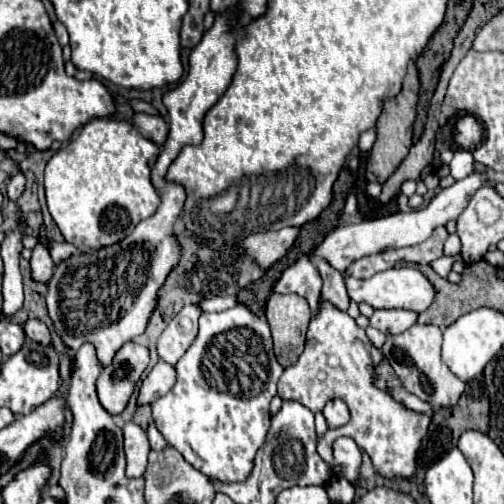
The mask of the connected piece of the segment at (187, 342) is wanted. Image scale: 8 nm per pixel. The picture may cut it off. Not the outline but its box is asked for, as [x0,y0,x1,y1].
[158,305,200,365]

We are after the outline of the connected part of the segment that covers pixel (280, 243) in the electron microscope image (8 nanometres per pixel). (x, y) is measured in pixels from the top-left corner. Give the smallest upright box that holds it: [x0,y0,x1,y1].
[240,227,298,267]

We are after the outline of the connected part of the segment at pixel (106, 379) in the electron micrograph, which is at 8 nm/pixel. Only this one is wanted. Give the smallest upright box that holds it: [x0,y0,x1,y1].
[96,341,148,413]

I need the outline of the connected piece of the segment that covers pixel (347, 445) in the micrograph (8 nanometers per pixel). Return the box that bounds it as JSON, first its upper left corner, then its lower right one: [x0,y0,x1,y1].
[334,437,362,483]

